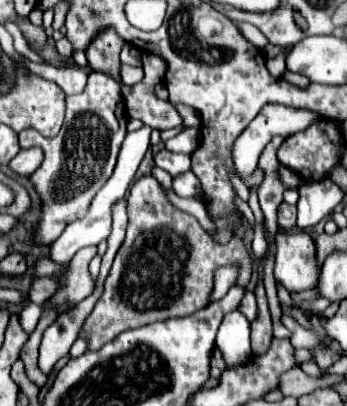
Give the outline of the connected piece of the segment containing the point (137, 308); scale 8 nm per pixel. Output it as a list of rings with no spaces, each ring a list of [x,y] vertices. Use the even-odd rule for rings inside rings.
[[[152,175],[140,177],[130,187],[126,239],[106,277],[104,293],[88,315],[80,335],[88,335],[90,349],[100,349],[126,329],[192,315],[210,303],[214,273],[226,265],[236,265],[236,285],[248,287],[252,259],[242,239],[234,235],[228,247],[212,243],[212,237],[192,215],[176,209],[166,199],[160,183]]]

